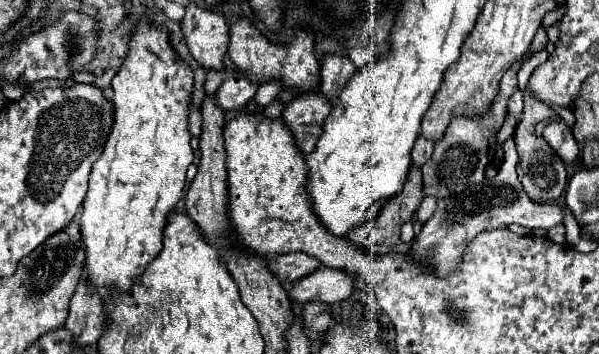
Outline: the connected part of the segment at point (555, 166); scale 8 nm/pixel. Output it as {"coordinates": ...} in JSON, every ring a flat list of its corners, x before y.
{"coordinates":[[528,89,524,91,524,113,522,113,522,119,514,131,514,141,516,141,516,151,520,155,520,163,516,167,518,171,518,179,524,187,524,191,528,193,528,197,534,201,534,203,552,203,556,201,564,189,566,189,566,183,568,183,568,173,564,169,564,163,562,159,556,155,556,151,544,141,544,137,540,137,536,133,538,125,544,121,544,117,552,117,552,111,546,103,538,101]]}

